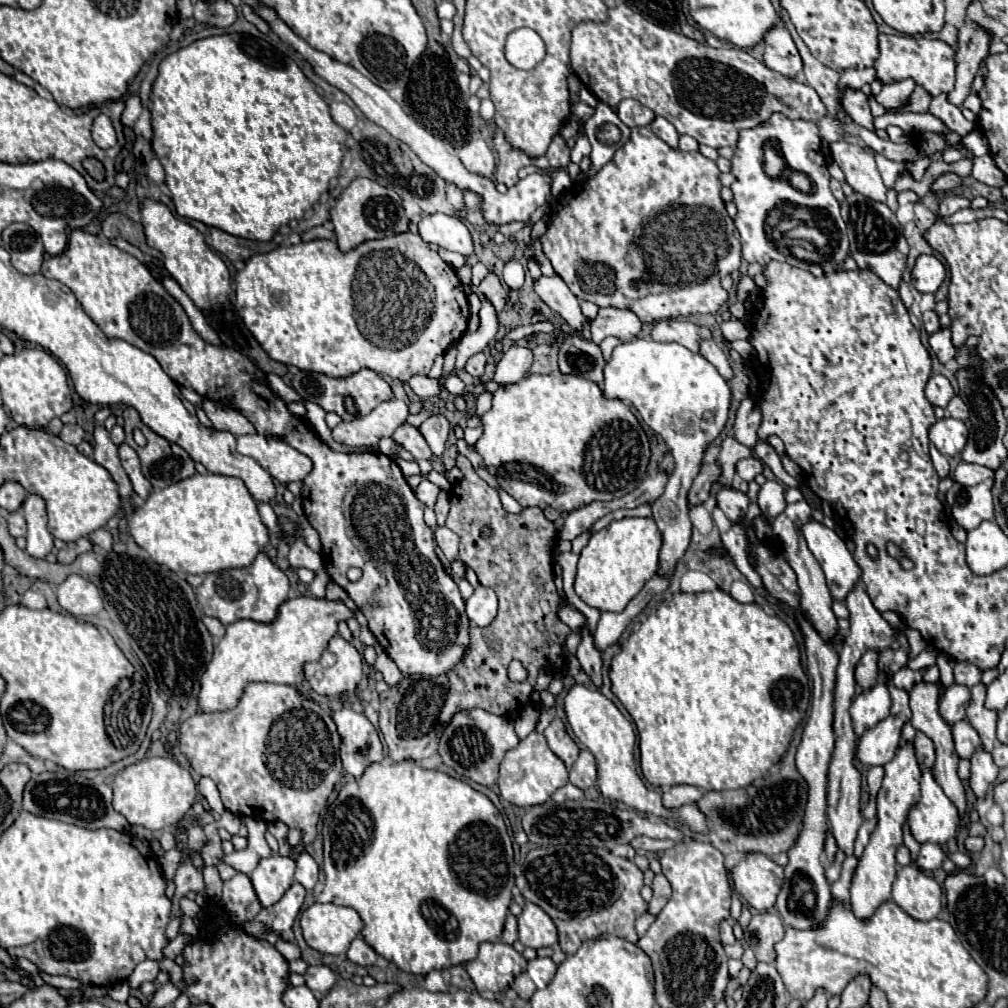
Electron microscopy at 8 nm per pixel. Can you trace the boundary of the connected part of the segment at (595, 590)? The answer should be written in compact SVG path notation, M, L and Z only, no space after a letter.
M624 517L612 521L606 529L592 533L588 545L580 553L574 581L576 595L598 611L624 611L628 601L638 595L650 577L654 577L660 547L662 535L654 519Z

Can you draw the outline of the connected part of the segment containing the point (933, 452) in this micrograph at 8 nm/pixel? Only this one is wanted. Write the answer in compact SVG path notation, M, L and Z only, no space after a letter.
M930 445L930 457L932 457L932 463L934 463L938 475L940 475L940 477L948 477L948 471L950 471L948 459L946 459L934 445Z

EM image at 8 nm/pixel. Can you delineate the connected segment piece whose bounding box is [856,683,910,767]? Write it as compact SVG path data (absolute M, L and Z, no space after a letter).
M890 683L892 707L890 715L882 719L874 729L866 731L856 745L856 757L864 765L886 765L900 745L900 731L906 721L910 721L910 707L908 707L908 693L896 689Z

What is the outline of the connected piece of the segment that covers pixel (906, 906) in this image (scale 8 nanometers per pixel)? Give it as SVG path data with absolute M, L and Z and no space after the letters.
M916 865L900 867L892 885L892 901L918 921L938 917L942 909L942 887Z

